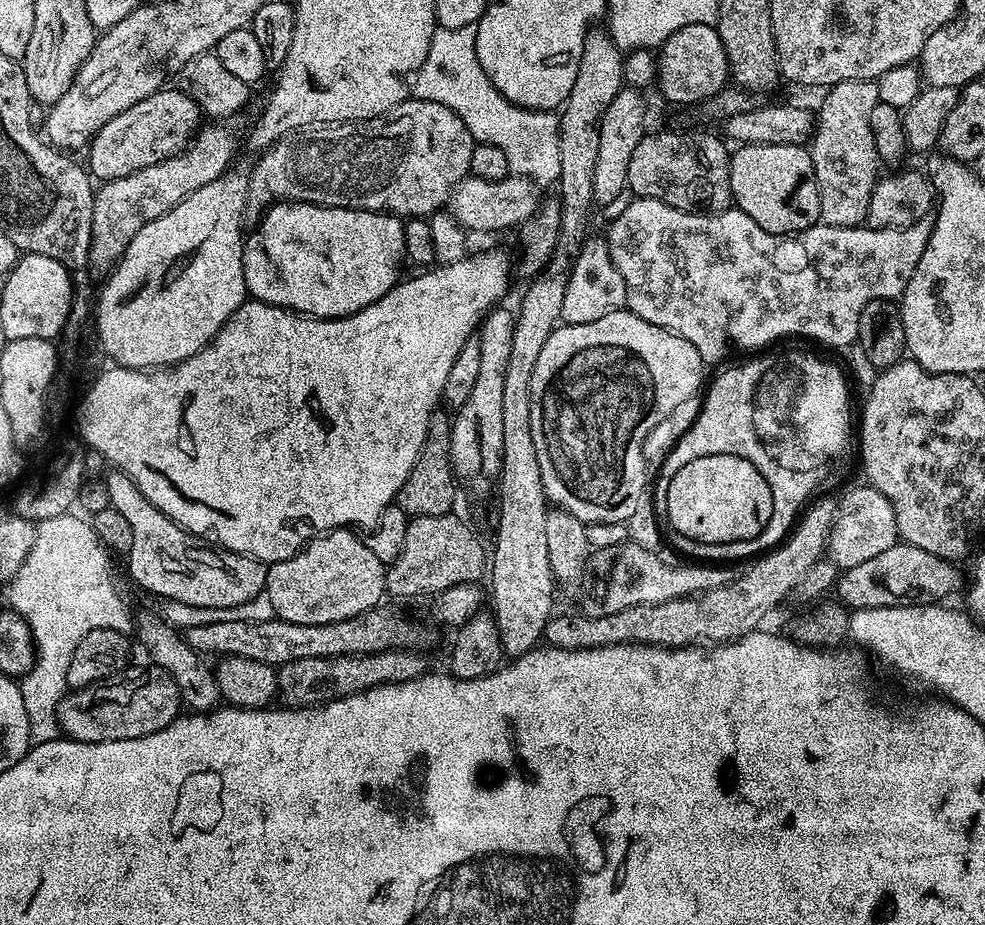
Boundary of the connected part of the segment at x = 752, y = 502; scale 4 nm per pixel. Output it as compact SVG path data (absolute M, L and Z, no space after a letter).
M733 454L694 459L670 479L666 494L667 523L676 536L700 543L729 544L754 538L770 519L771 492L758 470Z

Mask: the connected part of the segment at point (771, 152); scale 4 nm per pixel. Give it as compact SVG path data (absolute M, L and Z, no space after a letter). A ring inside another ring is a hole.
M745 144L731 153L728 165L732 204L750 214L762 230L775 236L787 236L805 232L820 220L818 186L812 154L807 147L798 144Z

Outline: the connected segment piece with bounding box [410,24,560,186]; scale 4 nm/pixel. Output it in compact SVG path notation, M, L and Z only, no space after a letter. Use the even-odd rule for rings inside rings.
M475 24L461 28L437 27L426 62L422 62L411 81L410 92L417 100L438 102L454 110L454 114L462 118L466 130L470 130L475 143L498 146L498 150L506 154L511 175L525 176L540 186L551 180L552 183L559 181L559 115L555 111L533 112L530 108L519 108L492 85L482 70L482 62L478 62Z

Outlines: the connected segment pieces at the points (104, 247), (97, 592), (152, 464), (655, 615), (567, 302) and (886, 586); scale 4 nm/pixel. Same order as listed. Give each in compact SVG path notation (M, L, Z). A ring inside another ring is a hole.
M223 123L209 124L212 124L209 128L208 125L201 127L191 144L174 158L154 162L154 166L146 166L146 170L134 170L134 174L126 174L126 178L105 180L95 189L92 241L88 251L91 271L111 272L130 246L130 238L134 238L146 222L154 222L154 218L178 206L186 194L194 194L198 186L206 186L206 182L214 182L214 178L228 171L234 160L232 151L236 148L236 136L220 125Z
M69 514L39 521L36 524L34 546L30 546L30 554L26 554L26 562L22 562L16 575L6 584L7 607L28 623L28 629L32 632L32 639L36 645L36 662L28 671L28 675L19 681L22 703L26 706L26 718L30 722L32 744L50 742L61 735L56 711L60 700L69 691L67 670L82 638L85 638L90 630L102 627L125 634L131 633L132 628L132 612L128 609L127 602L120 597L120 592L116 589L116 580L112 577L111 558L113 557L92 529L91 523L83 515L80 515L81 517L76 515Z
M492 248L489 252L476 252L473 256L465 254L458 260L452 260L449 264L437 263L435 266L421 272L424 272L421 276L412 276L409 280L407 278L401 279L382 298L378 298L378 302L366 306L366 310L358 310L354 314L343 316L337 320L319 320L317 316L306 316L286 308L279 308L273 304L263 304L260 300L245 299L244 305L238 310L234 310L234 314L224 323L219 334L202 350L198 350L198 354L186 358L180 364L174 364L170 368L158 368L155 370L108 366L108 369L89 386L88 393L85 394L84 401L80 404L80 409L78 409L79 404L75 409L75 412L77 411L76 428L80 431L81 438L98 455L105 456L112 463L111 467L115 471L126 473L134 482L134 486L138 486L138 490L142 490L145 498L155 508L162 510L162 514L166 514L178 526L182 526L187 532L192 533L193 536L199 536L201 540L223 551L240 552L244 556L252 556L255 560L263 560L265 565L276 564L279 560L288 560L292 555L300 551L309 540L325 532L331 532L333 528L356 526L352 524L371 526L375 524L378 514L382 514L382 510L386 510L389 504L395 501L396 495L402 490L402 482L406 482L406 478L410 475L410 470L414 470L414 462L422 450L422 442L426 442L426 430L430 426L430 418L441 403L442 385L446 383L446 378L450 374L450 365L453 364L454 358L458 358L458 350L462 350L462 346L466 346L466 338L470 338L479 329L480 321L503 301L500 299L508 292L508 279L511 281L514 276L514 260L511 255L507 256L506 253Z
M822 500L813 504L803 513L803 516L799 519L799 522L795 525L795 528L791 531L791 534L781 543L779 546L765 551L759 558L753 559L752 564L748 568L748 573L745 576L740 576L733 579L731 582L724 584L721 588L712 588L708 592L702 592L692 595L682 600L667 600L661 604L643 604L642 606L630 606L630 610L618 610L618 614L610 614L609 616L586 616L583 614L577 614L577 616L559 616L559 614L553 615L551 620L545 626L543 639L547 641L551 647L565 648L566 650L578 650L579 648L601 648L602 646L610 646L611 644L656 644L659 648L686 648L689 646L715 646L718 644L727 644L730 640L737 640L738 638L745 636L750 632L755 632L761 627L760 624L768 616L768 611L771 610L775 604L780 603L787 595L790 596L795 588L806 576L810 570L810 566L814 566L814 562L818 562L825 555L826 543L828 535L832 529L832 523L835 520L836 504L833 500Z
M589 235L580 245L572 270L566 282L566 298L562 298L561 321L565 324L581 324L582 322L598 322L598 318L606 318L606 314L621 311L626 305L626 282L622 282L622 274L618 274L618 266L610 258L608 241L603 235Z
M897 542L894 546L890 546L890 550L882 550L882 554L878 554L874 558L870 558L867 562L858 562L858 566L850 566L849 568L843 569L843 571L839 573L834 592L835 595L840 595L840 597L838 597L839 603L848 610L855 610L857 608L877 608L878 606L898 606L899 604L934 604L937 602L944 602L947 601L947 596L954 595L959 588L961 591L962 580L960 584L960 572L956 567L957 565L953 563L953 561L943 560L940 556L930 554L930 550L922 550L913 544Z

